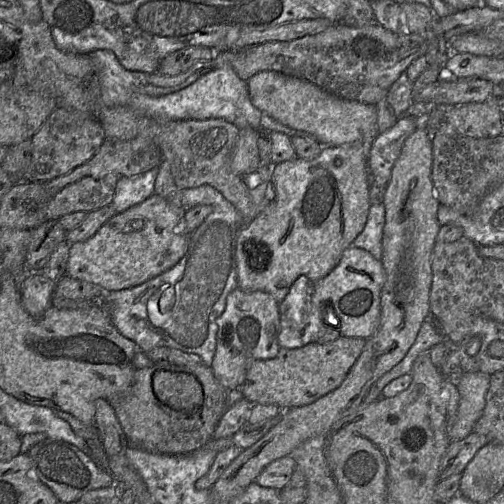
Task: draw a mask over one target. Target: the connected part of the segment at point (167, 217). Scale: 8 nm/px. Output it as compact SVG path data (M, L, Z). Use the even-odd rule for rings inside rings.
M153 194L145 201L112 216L92 237L69 247L66 275L99 285L105 292L120 291L138 286L169 270L185 255L188 236L180 231L180 224L188 209L177 207Z

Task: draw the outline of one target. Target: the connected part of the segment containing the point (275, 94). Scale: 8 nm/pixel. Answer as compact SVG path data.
M263 71L247 82L252 104L281 124L314 137L323 146L372 144L379 134L375 105L346 100L317 85L275 71Z

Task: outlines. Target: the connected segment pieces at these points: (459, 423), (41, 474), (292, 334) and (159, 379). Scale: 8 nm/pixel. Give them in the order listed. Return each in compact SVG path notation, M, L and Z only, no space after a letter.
M467 372L459 376L456 388L460 400L457 413L447 418L447 434L450 441L467 437L483 414L491 376L482 372Z
M46 438L28 452L36 477L49 487L59 502L77 502L87 492L114 484L110 471L104 471L83 451L61 440Z
M299 276L279 303L280 332L277 342L280 347L296 349L311 343L329 343L341 337L340 329L334 327L334 320L326 316L329 305L324 310L318 309L313 302L313 294L313 282L306 276Z
M159 371L153 375L153 391L162 403L166 403L166 398L171 397L174 403L178 404L177 411L183 411L185 403L191 406L197 406L197 411L203 403L203 391L193 378L189 378L183 374L170 371Z

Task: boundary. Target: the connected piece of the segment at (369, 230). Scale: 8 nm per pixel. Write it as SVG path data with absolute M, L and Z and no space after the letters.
M371 204L366 225L351 246L368 251L376 259L382 255L382 235L385 224L383 204Z

